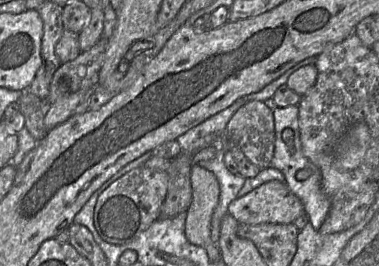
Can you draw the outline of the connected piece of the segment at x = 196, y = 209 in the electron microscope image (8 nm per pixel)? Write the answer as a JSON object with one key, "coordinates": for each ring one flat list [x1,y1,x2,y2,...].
{"coordinates":[[193,165,190,173,192,201,186,211,185,237,193,245,205,247,211,241,211,220,219,202,220,188,215,175]]}

